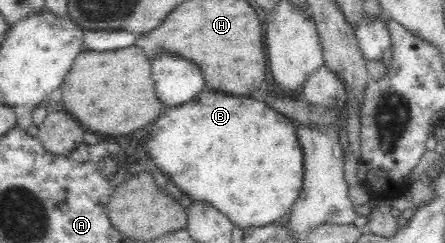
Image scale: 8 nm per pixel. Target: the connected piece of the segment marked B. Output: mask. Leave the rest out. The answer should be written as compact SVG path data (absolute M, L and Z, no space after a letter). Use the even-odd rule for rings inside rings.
M205 87L194 99L166 107L152 122L146 143L150 159L144 168L158 166L182 193L193 201L214 205L232 225L262 227L286 218L303 189L304 153L294 123L258 96L232 95Z

